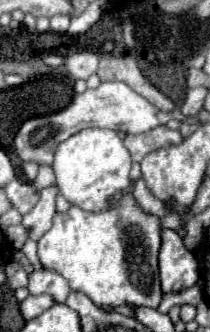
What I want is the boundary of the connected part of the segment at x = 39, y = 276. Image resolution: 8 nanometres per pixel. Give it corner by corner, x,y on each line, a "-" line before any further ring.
44,269
44,271
34,271
30,275
28,291
30,291
30,295
48,293
56,303
64,303
70,293
70,285
62,275

